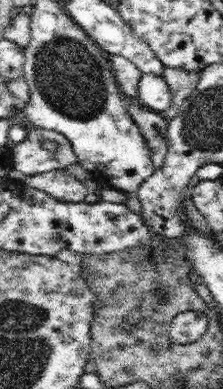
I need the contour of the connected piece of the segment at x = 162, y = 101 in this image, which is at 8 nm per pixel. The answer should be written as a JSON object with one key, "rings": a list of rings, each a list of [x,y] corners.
{"rings":[[[142,74],[137,85],[138,102],[149,110],[163,112],[171,106],[171,91],[162,75]]]}

